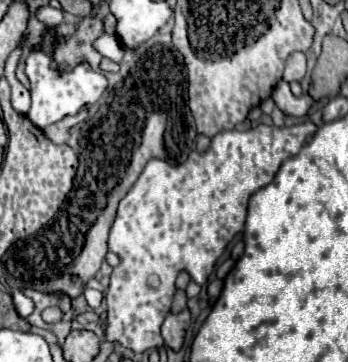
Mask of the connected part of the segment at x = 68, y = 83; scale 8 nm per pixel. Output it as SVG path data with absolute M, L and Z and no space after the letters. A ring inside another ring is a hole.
M46 28L42 34L42 40L30 50L30 54L26 58L26 68L24 68L24 72L30 80L30 94L32 94L32 106L26 114L26 118L42 130L50 124L60 122L66 116L76 116L84 106L92 106L108 88L106 76L98 70L92 70L88 62L80 62L70 70L58 70L54 66L54 58L44 50L46 46L54 46L58 40L62 40L58 30Z

